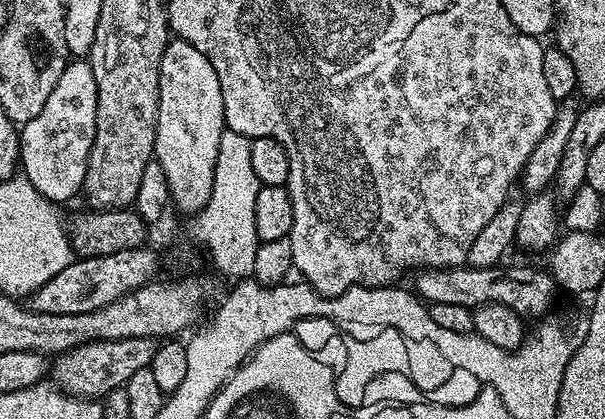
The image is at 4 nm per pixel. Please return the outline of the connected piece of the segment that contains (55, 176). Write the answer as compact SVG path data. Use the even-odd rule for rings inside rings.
M67 61L56 88L48 96L44 108L37 116L32 116L20 130L20 170L27 180L46 199L55 204L66 202L69 198L79 197L84 176L88 168L88 156L92 152L92 140L96 136L96 76L92 76L89 61Z

